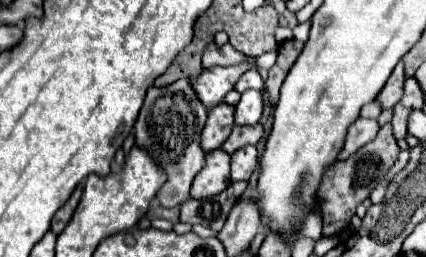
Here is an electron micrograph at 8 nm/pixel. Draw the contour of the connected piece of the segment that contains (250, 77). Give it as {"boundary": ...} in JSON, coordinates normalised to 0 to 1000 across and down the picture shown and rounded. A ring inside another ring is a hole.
{"boundary":[[[582,272],[573,296],[566,296],[552,331],[552,350],[561,362],[573,358],[577,342],[596,342],[596,350],[615,350],[620,319],[606,288],[606,272]]]}

